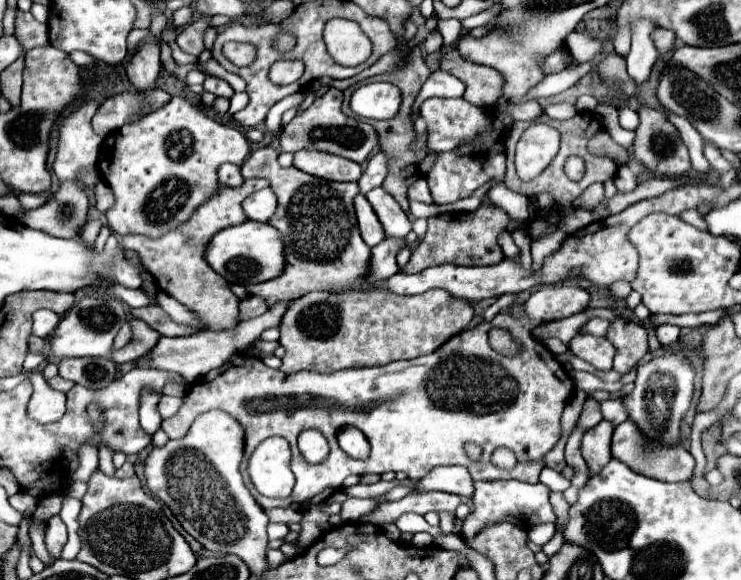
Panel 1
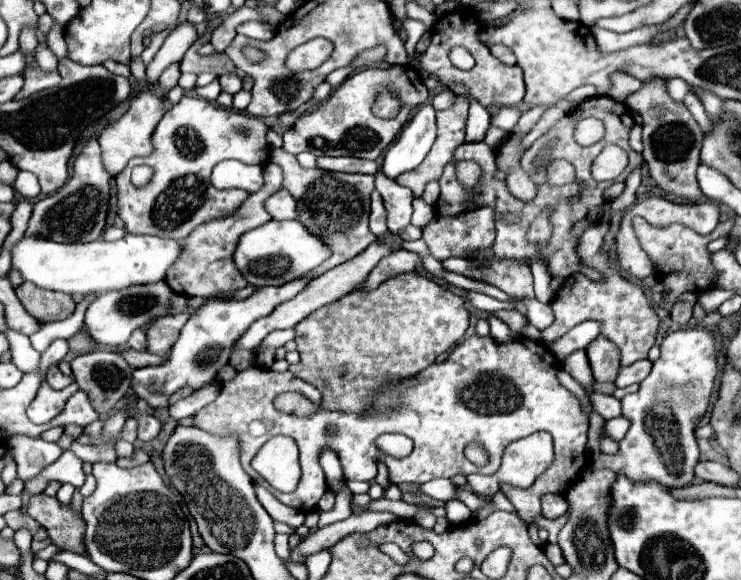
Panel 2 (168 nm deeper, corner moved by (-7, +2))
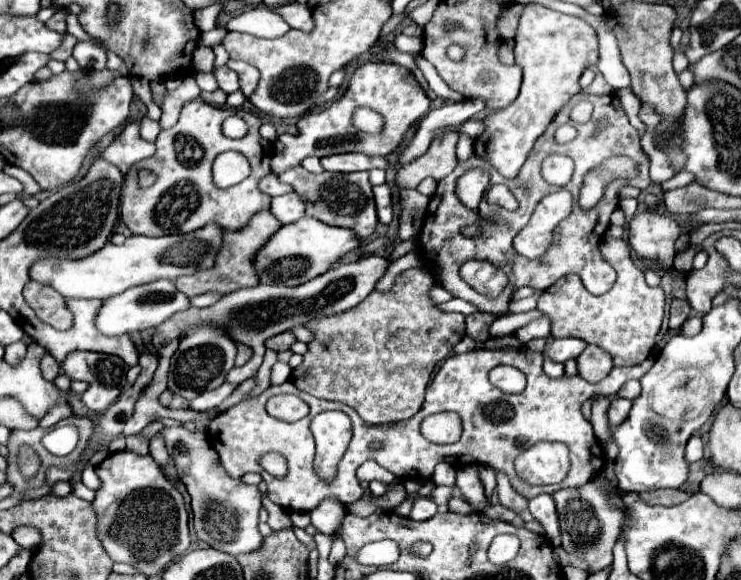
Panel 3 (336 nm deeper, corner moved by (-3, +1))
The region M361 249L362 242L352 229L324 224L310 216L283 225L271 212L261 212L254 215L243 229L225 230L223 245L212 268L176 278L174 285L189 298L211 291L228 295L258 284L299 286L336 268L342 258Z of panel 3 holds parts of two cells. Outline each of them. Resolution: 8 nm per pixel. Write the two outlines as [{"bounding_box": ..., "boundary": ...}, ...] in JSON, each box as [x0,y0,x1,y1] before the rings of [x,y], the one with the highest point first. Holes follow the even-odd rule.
[{"bounding_box":[174,212,283,298],"boundary":[[[261,212],[254,215],[243,229],[234,232],[225,230],[223,245],[221,245],[220,252],[218,252],[215,265],[212,268],[196,271],[192,275],[176,278],[174,285],[184,295],[192,298],[211,291],[222,296],[228,295],[228,293],[243,287],[255,287],[261,284],[255,268],[256,255],[269,241],[269,237],[272,237],[276,230],[281,227],[283,227],[282,222],[273,217],[271,212]]]},{"bounding_box":[255,216,362,287],"boundary":[[[304,216],[298,221],[283,225],[269,237],[269,241],[260,249],[255,258],[257,277],[261,284],[285,285],[287,287],[303,285],[336,268],[342,258],[362,249],[362,242],[352,229],[324,224],[315,217]]]}]

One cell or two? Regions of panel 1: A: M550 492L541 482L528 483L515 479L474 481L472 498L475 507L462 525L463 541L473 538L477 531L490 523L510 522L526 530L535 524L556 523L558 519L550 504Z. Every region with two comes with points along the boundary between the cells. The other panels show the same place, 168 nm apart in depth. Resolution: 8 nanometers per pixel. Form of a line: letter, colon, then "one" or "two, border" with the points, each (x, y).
A: one

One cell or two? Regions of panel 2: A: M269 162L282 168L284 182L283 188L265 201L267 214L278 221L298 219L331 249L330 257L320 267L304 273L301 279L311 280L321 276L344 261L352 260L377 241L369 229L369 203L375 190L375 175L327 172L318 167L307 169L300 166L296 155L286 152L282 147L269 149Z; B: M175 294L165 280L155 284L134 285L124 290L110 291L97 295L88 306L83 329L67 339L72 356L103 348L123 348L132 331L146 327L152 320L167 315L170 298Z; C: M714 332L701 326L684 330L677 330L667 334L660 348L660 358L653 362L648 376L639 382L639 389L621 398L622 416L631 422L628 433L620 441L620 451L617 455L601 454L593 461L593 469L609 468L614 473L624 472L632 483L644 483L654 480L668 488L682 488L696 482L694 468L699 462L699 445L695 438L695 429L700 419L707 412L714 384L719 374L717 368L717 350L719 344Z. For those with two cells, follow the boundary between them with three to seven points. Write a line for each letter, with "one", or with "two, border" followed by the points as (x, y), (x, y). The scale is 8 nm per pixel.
A: two, border (283, 188), (295, 201), (295, 218)
B: two, border (83, 329), (95, 342), (104, 347)
C: one

